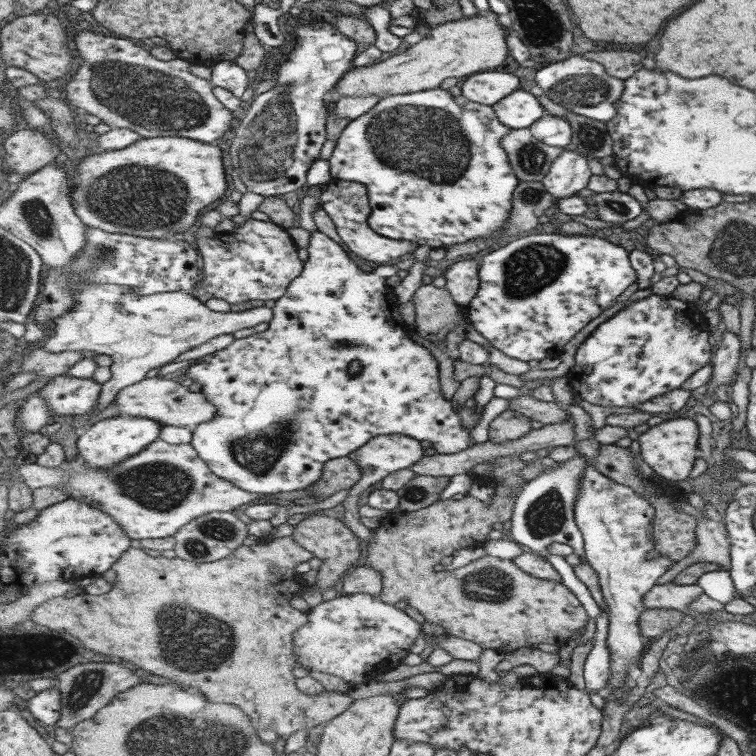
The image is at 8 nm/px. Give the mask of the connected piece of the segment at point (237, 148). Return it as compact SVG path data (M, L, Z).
M289 21L290 29L297 35L297 43L288 59L278 70L276 86L257 96L250 102L247 114L242 118L232 135L230 153L232 166L238 178L246 185L247 190L263 197L287 194L299 190L308 182L307 173L311 165L321 158L322 149L328 139L327 96L339 80L346 76L347 70L354 66L357 57L357 42L339 32L334 24L317 22L315 24L302 21Z

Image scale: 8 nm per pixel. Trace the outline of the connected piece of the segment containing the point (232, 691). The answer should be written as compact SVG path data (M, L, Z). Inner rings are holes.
M264 537L262 544L257 541L256 545L241 545L238 552L233 552L233 556L213 563L195 563L178 557L153 558L153 556L147 556L147 552L143 552L143 549L139 549L139 546L135 545L123 554L118 563L111 568L117 573L118 577L113 582L110 591L100 595L89 595L83 592L71 598L65 598L62 595L53 597L35 608L31 613L30 620L48 628L53 628L55 631L67 632L67 634L75 636L87 649L109 656L117 656L123 661L130 661L147 672L167 677L173 682L195 686L201 692L204 692L211 702L236 704L250 716L254 727L259 732L267 732L267 728L273 728L278 736L291 740L291 736L295 736L295 732L303 732L303 728L312 729L320 724L327 725L328 721L335 720L335 717L345 712L354 703L353 698L348 696L346 692L322 690L318 694L311 696L298 688L297 678L295 678L295 666L299 666L298 656L296 656L295 652L295 632L299 632L299 628L309 622L308 614L303 614L301 610L297 610L297 606L295 608L291 606L291 600L296 598L299 601L309 587L303 580L303 576L299 572L295 572L295 569L305 562L308 563L313 557L313 553L290 537L272 540Z

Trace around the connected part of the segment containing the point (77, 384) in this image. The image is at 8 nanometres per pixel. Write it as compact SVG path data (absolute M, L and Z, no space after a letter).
M61 375L51 379L38 393L56 416L86 415L96 409L102 384L94 377Z

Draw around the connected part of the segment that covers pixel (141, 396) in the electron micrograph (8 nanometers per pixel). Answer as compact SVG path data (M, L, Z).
M151 377L123 388L116 396L116 405L121 413L128 415L152 418L158 420L163 426L175 425L195 428L198 424L209 422L217 414L218 408L208 401L204 392L191 392L179 382L163 378Z

